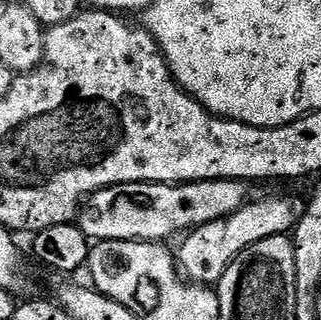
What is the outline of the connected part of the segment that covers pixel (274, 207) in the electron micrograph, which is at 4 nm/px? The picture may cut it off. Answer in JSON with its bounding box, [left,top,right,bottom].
[175,197,299,287]

